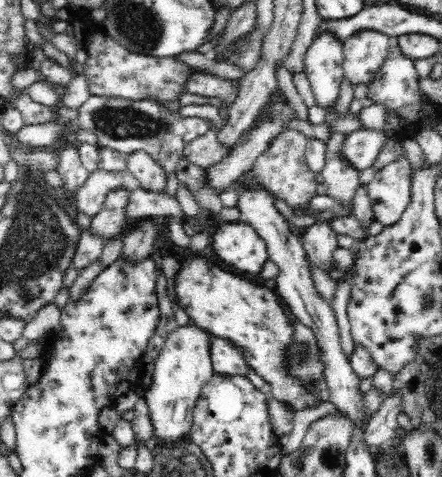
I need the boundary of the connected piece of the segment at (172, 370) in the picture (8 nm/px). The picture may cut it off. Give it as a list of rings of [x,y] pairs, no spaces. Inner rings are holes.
[[[193,323],[177,327],[170,334],[155,361],[152,381],[146,389],[144,399],[151,411],[155,425],[155,437],[150,444],[173,443],[189,438],[195,408],[201,390],[214,375],[210,355],[213,334]]]

